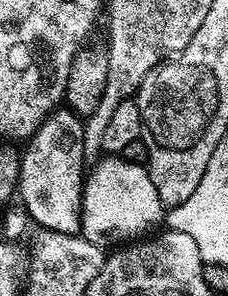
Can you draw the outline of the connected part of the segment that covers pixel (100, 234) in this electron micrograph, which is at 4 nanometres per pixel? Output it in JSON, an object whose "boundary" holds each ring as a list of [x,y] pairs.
{"boundary":[[[107,157],[99,162],[93,171],[84,178],[81,190],[81,233],[88,240],[93,240],[98,243],[113,247],[122,243],[127,243],[141,236],[144,236],[145,229],[153,228],[163,217],[163,200],[159,189],[153,185],[149,170],[140,162],[125,158],[115,159],[119,157]]]}

